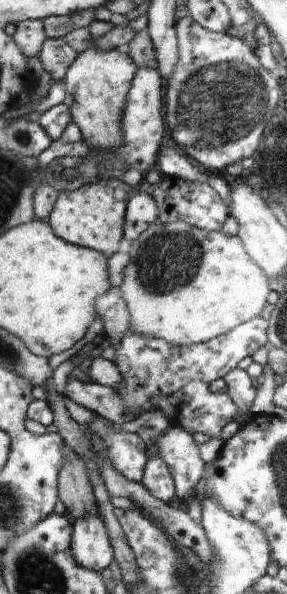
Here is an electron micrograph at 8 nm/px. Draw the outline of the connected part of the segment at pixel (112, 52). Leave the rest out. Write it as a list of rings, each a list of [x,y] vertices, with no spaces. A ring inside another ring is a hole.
[[[99,41],[80,53],[67,70],[64,104],[71,110],[72,121],[81,130],[83,141],[95,149],[113,150],[124,140],[123,119],[128,93],[139,67],[129,57],[125,48],[99,47]]]

